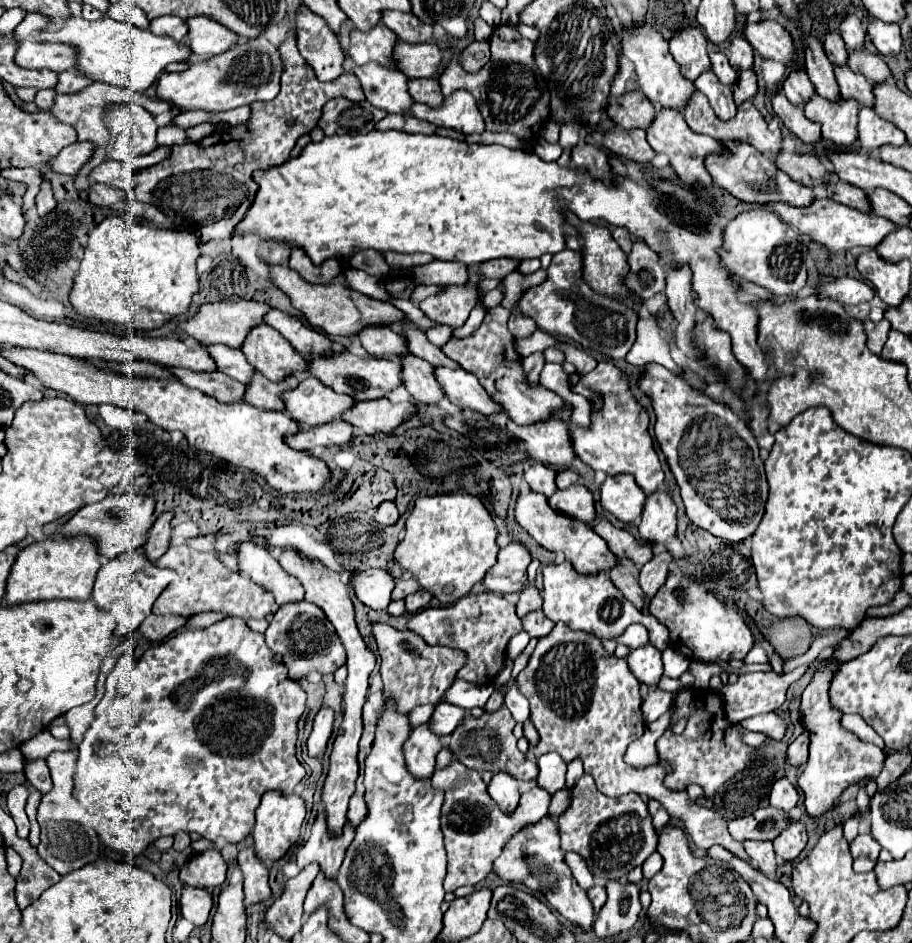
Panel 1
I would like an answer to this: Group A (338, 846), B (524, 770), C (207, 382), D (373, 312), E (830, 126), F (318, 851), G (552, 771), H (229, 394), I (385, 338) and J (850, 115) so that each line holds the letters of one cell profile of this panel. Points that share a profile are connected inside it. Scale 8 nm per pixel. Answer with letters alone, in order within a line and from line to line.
A F
B
C H
D
E J
G
I

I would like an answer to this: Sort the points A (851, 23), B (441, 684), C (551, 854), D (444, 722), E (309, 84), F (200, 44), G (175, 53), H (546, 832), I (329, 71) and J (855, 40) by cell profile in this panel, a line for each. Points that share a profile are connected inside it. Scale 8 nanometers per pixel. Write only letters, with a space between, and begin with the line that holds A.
A J
B
C H
D
E
F
G
I

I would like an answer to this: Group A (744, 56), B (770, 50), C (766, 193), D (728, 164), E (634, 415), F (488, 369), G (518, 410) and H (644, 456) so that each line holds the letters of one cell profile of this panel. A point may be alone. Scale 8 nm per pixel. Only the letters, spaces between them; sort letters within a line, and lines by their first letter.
A
B
C D
E H
F G

